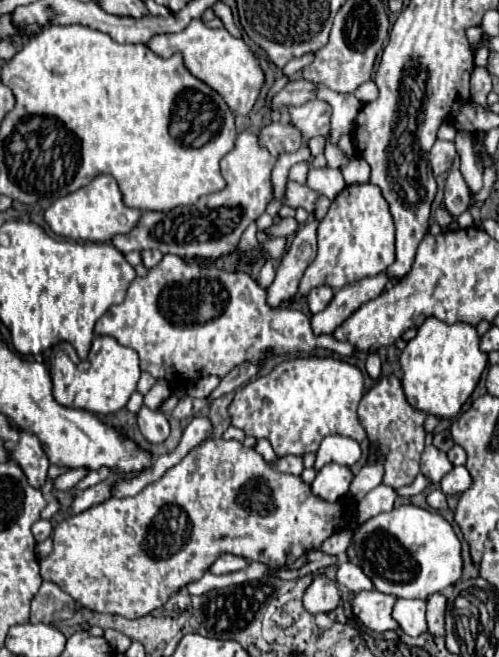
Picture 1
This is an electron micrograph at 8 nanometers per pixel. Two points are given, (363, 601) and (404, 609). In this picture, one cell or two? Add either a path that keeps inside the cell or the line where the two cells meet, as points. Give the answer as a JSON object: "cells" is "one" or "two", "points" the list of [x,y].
{"cells":"two","points":[[397,598],[392,610],[392,618],[394,618],[394,620],[398,622],[399,629]]}

